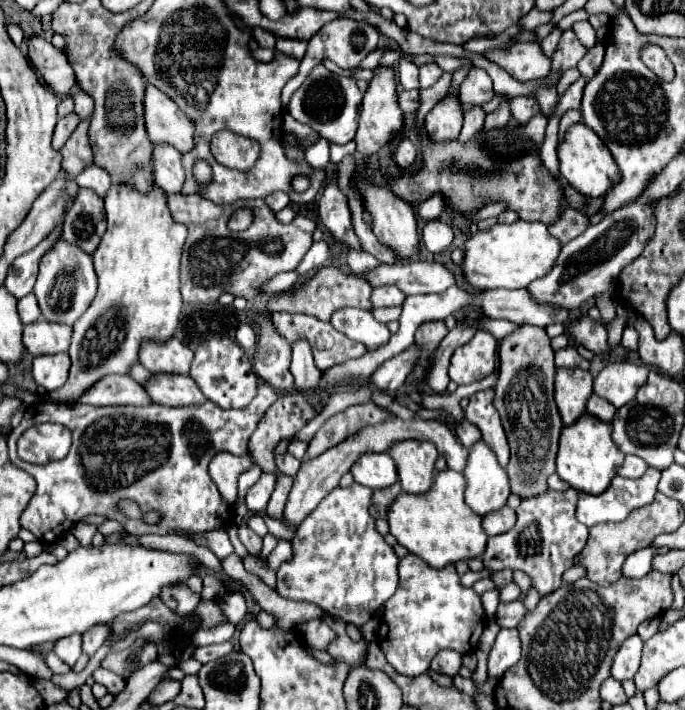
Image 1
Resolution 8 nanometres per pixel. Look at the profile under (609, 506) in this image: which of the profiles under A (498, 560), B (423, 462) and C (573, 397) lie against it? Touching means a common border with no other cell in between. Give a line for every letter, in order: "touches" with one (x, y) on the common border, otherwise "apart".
A: touches (575, 513)
B: apart
C: apart

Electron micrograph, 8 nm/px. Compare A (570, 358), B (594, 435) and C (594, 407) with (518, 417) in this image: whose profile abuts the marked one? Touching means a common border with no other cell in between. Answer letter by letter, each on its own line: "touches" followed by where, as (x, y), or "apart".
A: touches (553, 359)
B: touches (557, 449)
C: apart

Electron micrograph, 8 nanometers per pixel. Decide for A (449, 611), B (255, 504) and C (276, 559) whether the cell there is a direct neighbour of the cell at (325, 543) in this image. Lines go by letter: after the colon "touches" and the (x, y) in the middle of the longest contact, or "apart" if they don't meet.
A: touches (397, 581)
B: apart
C: touches (290, 560)

